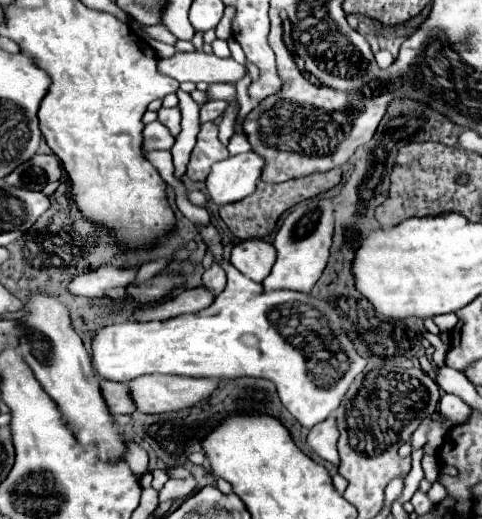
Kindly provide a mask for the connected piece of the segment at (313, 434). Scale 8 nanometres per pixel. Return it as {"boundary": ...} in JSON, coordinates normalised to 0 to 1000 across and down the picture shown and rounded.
{"boundary":[[[678,803],[670,815],[658,815],[637,842],[641,861],[674,888],[699,896],[703,892],[703,877],[699,877],[699,846],[703,846],[703,827],[695,823],[695,803]]]}

